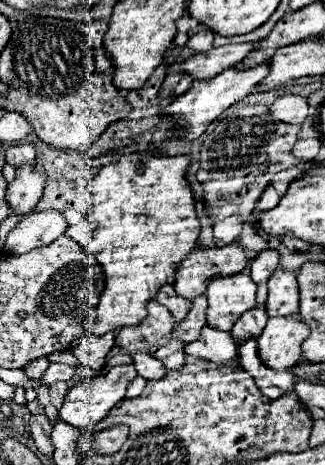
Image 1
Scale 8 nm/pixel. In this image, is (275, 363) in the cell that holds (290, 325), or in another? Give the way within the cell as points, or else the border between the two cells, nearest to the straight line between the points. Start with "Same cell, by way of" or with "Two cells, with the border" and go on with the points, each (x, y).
Same cell, by way of (272, 359)

